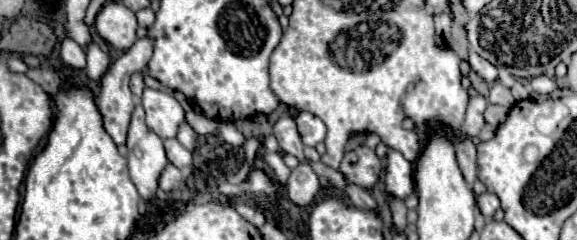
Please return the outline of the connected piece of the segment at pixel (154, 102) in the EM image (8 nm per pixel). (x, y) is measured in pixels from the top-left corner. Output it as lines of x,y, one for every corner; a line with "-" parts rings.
144,89
142,105
146,109
148,127
162,139
176,137
182,123
186,123
186,113
174,95
156,89

